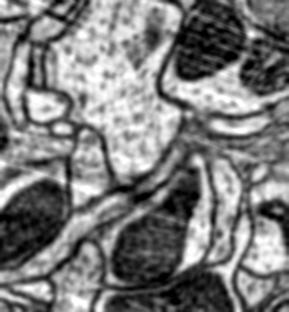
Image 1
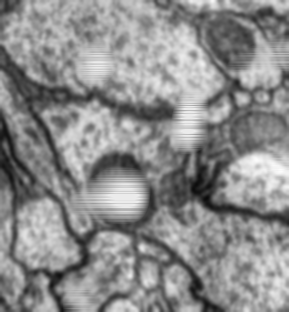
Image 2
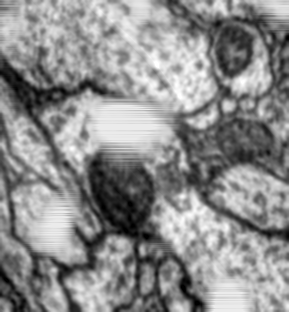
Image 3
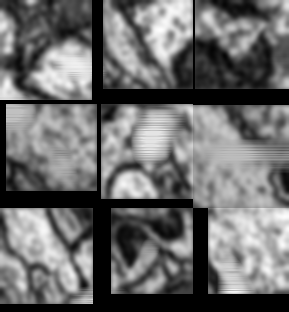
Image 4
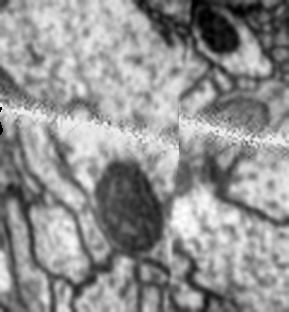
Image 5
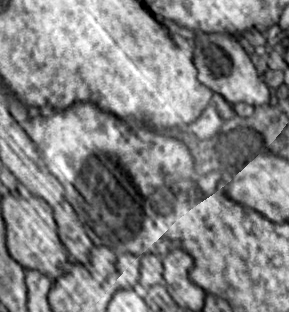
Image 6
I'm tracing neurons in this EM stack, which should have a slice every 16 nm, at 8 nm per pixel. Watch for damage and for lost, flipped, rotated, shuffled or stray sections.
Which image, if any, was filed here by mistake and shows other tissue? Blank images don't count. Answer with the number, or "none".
1

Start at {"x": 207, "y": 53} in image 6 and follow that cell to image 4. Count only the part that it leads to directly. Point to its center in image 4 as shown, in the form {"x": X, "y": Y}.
{"x": 171, "y": 222}

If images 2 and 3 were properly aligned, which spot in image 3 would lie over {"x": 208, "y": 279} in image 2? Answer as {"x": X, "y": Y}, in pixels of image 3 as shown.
{"x": 199, "y": 276}

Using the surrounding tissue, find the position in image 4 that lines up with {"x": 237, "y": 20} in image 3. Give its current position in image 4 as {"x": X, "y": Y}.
{"x": 136, "y": 219}

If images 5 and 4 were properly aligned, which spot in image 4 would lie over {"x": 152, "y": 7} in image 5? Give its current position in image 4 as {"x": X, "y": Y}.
{"x": 247, "y": 125}

